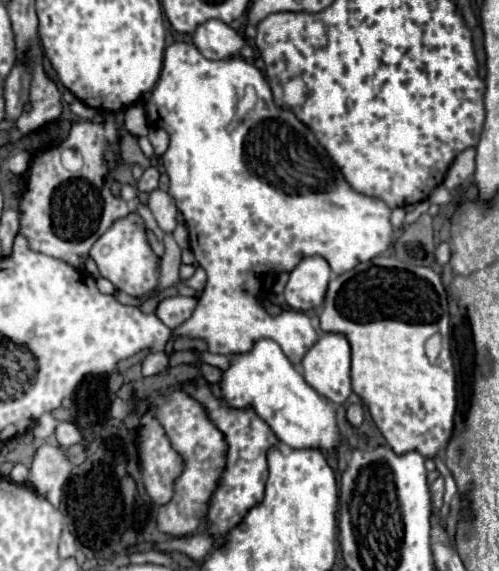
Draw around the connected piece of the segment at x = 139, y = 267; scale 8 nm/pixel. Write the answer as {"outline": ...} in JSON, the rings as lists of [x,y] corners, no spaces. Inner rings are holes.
{"outline":[[[129,214],[125,220],[117,220],[109,232],[105,232],[91,248],[89,256],[95,260],[103,278],[113,282],[113,286],[133,298],[139,298],[157,286],[159,268],[157,256],[149,248],[149,240],[145,234],[145,224],[139,214]]]}

